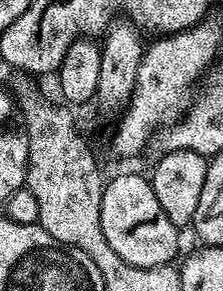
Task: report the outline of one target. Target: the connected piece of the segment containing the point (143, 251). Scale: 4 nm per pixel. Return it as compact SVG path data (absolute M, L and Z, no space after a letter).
M121 173L105 181L101 200L101 222L103 235L111 243L111 251L127 263L144 269L156 269L170 264L177 253L178 226L167 219L159 199L155 199L152 180L137 173Z

